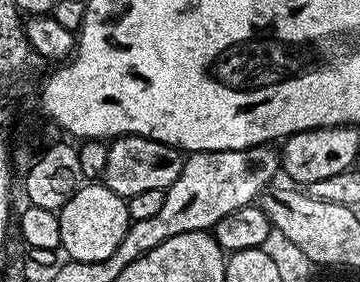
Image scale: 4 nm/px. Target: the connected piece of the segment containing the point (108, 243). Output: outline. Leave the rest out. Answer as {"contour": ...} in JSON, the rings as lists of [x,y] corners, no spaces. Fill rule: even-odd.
{"contour":[[[86,182],[77,189],[73,198],[61,209],[57,211],[58,221],[60,222],[60,242],[61,251],[67,252],[69,259],[74,262],[100,262],[120,246],[124,234],[132,223],[126,205],[127,197],[116,194],[111,188],[107,188],[102,182]]]}

